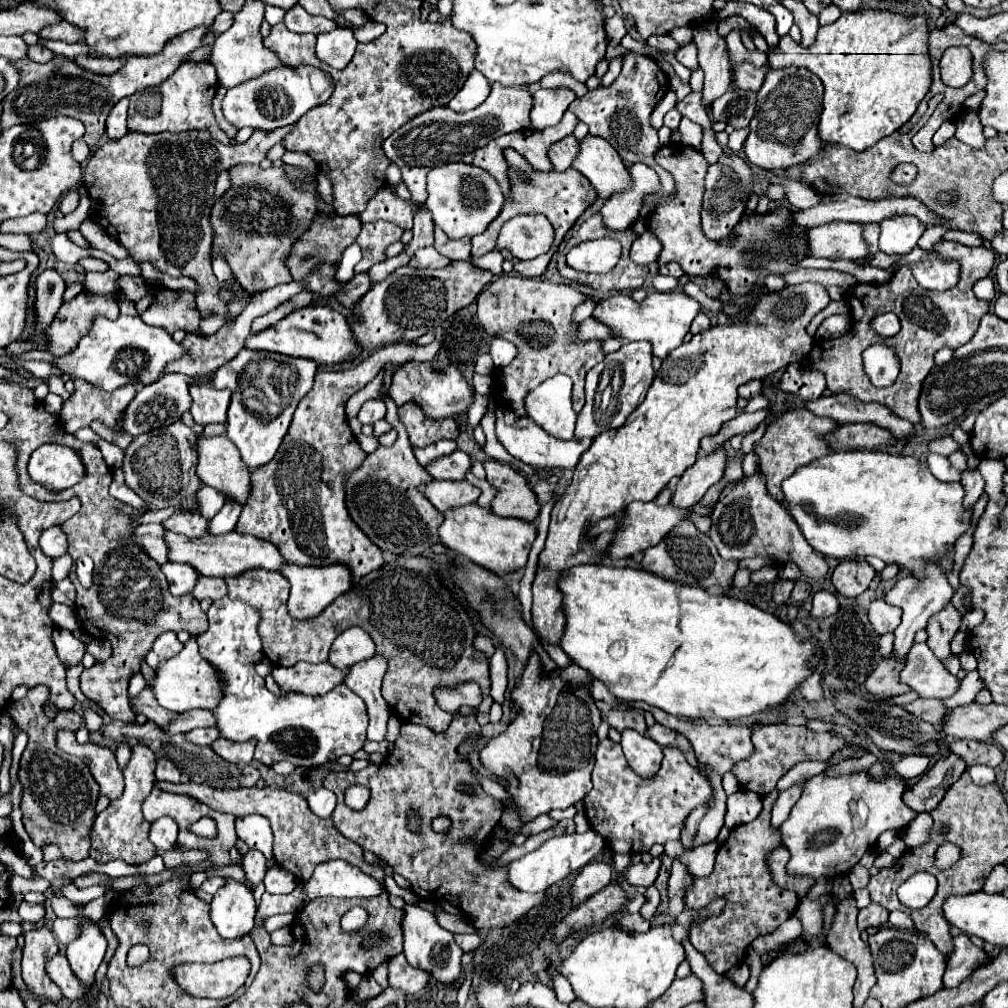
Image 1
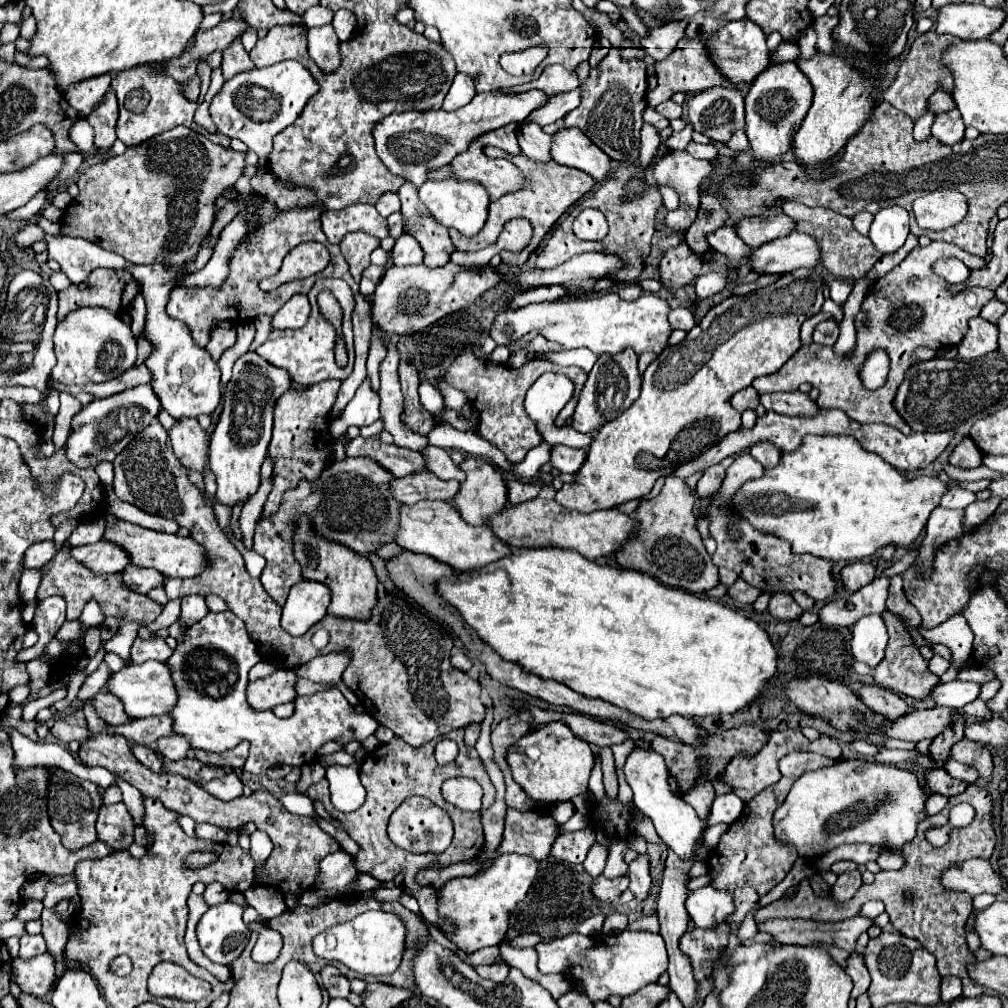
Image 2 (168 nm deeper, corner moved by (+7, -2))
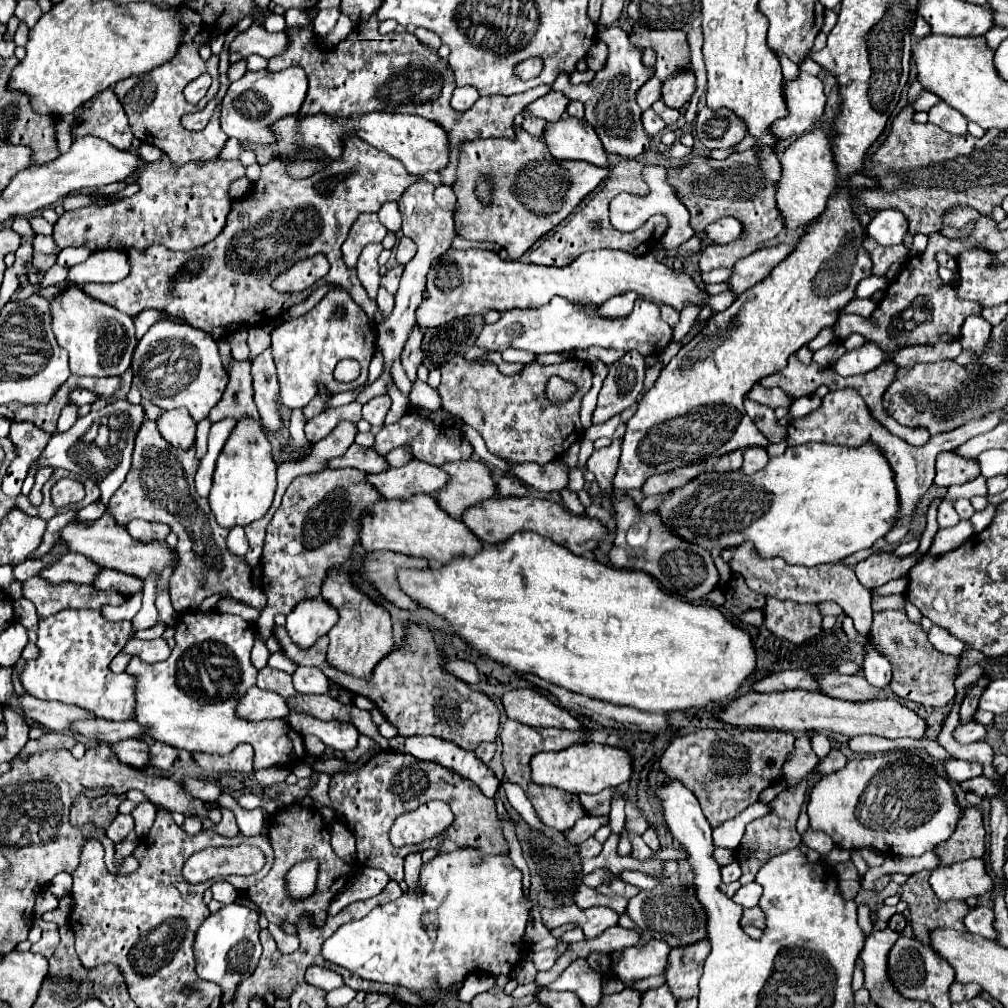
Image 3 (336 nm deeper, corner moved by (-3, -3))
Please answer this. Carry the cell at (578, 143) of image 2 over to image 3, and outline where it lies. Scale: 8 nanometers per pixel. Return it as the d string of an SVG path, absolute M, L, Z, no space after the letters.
M564 116L558 122L550 122L542 132L542 140L558 160L572 158L586 160L594 166L608 166L606 150L586 120Z

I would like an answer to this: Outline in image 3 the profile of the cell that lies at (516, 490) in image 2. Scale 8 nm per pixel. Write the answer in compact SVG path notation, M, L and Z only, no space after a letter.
M502 476L496 482L496 490L500 496L524 496L528 490L522 482L518 482L518 478L514 476Z

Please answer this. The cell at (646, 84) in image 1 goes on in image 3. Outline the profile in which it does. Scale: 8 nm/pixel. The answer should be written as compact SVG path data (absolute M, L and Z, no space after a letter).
M610 26L600 34L600 40L608 44L608 58L606 58L604 68L596 72L596 76L590 84L574 86L567 79L568 74L563 73L556 78L556 82L552 86L556 90L564 92L570 100L580 100L586 106L584 120L590 126L594 126L606 152L612 152L612 154L618 154L624 158L636 158L650 148L650 140L648 140L648 136L642 128L642 120L640 120L642 108L636 104L636 92L650 78L654 68L642 66L642 52L636 46L632 46L626 30Z

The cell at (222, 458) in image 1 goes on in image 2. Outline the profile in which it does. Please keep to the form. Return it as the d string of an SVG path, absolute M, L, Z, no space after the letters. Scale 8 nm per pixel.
M180 419L170 429L170 443L186 469L204 473L210 457L210 437L196 419Z

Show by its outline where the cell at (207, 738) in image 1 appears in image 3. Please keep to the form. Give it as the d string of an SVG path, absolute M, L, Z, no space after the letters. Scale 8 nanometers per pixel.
M150 742L150 762L144 768L146 774L154 774L148 772L150 770L168 770L174 762L176 762L178 750L174 750L172 746L162 746L162 742Z

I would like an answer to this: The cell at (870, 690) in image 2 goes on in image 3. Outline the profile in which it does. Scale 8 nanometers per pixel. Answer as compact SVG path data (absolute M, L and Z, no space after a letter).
M820 674L818 678L818 688L822 694L838 700L852 700L852 702L862 702L876 698L880 690L870 686L862 674L854 676L840 676L840 674Z

